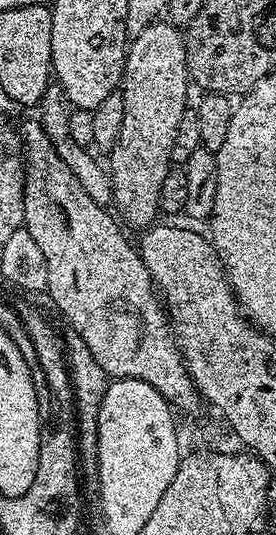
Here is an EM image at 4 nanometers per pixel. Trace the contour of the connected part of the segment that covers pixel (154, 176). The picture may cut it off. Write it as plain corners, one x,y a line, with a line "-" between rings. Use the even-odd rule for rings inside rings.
152,22
147,28
143,28
143,32
139,32
139,36
131,39
125,55
123,75
123,128
119,128
119,140
107,154
107,169
113,177
112,205
117,206
116,213
126,227
148,228
158,221
157,214
161,210
159,192
171,169
173,145
181,118
190,105
189,86
191,87
191,79
185,55
185,35
172,22

